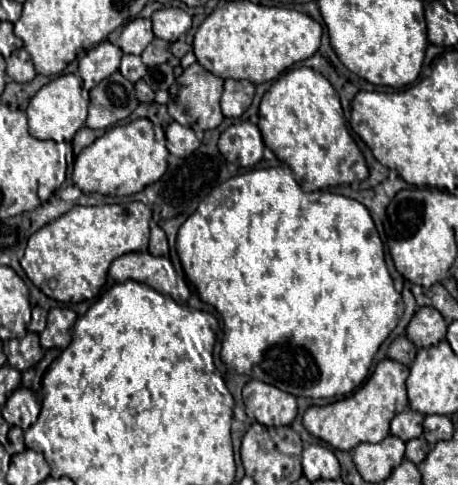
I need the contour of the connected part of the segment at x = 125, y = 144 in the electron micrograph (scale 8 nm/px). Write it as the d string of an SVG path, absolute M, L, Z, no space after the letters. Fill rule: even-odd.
M137 119L127 125L113 127L85 147L75 157L73 183L83 193L97 191L103 195L133 195L163 177L168 167L168 156L163 127L154 125L149 119Z

